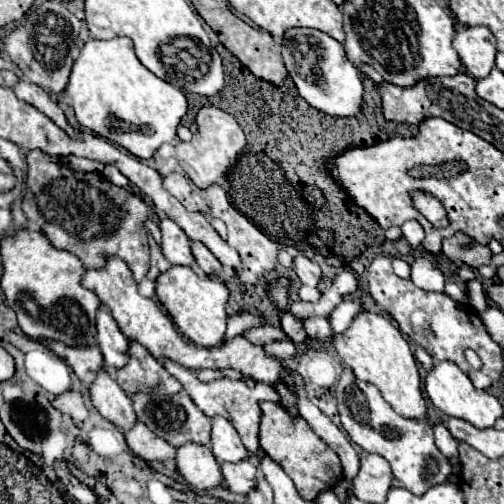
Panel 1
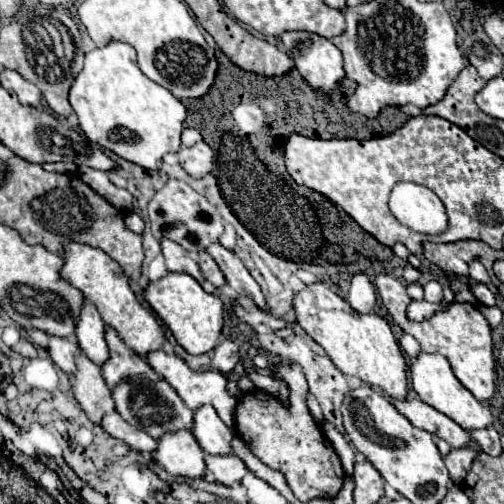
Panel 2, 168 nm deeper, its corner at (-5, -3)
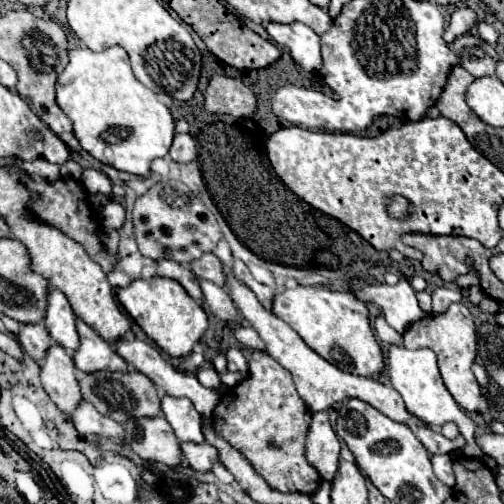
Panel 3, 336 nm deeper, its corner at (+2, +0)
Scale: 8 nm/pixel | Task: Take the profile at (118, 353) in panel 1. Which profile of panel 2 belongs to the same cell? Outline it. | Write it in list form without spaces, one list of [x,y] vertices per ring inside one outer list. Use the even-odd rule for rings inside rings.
[[[83,302],[81,312],[75,320],[75,336],[79,350],[99,366],[107,360],[107,342],[103,338],[103,330],[105,324],[99,318],[95,306],[91,306],[91,302]]]

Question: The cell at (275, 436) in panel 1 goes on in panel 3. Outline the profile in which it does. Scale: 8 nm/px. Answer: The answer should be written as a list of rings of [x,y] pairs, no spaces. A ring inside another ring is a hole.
[[[264,351],[252,353],[248,369],[248,379],[228,389],[214,409],[216,433],[236,447],[272,489],[312,495],[322,483],[320,473],[306,459],[306,435],[312,413],[300,399],[292,373],[286,367],[280,367],[280,363]]]

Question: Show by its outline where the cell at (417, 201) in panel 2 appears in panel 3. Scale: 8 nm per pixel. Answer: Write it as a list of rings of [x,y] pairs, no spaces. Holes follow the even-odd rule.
[[[392,195],[390,203],[388,203],[388,213],[394,219],[404,219],[404,215],[410,215],[412,205],[408,203],[408,199],[404,199],[404,195]]]

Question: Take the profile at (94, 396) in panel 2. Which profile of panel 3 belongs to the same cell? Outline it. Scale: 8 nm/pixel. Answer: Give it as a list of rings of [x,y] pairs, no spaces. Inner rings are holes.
[[[52,345],[40,367],[40,379],[46,393],[64,413],[70,415],[72,407],[76,407],[76,403],[82,403],[80,383],[76,377],[76,365],[72,363],[72,357],[64,351],[64,347]]]

